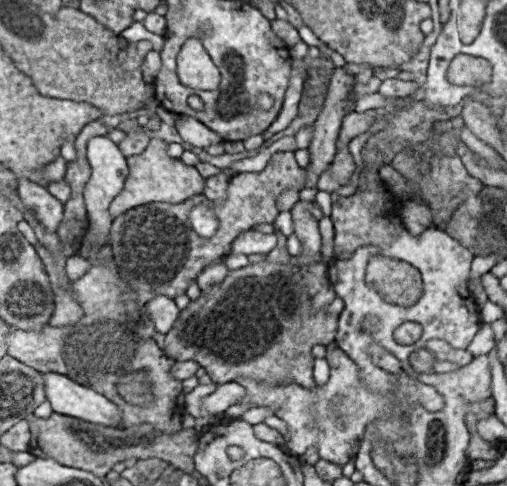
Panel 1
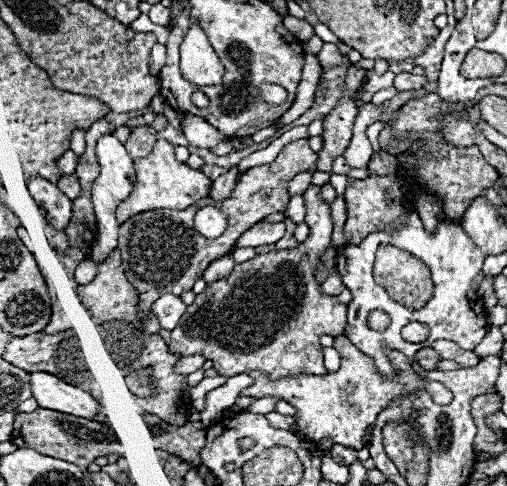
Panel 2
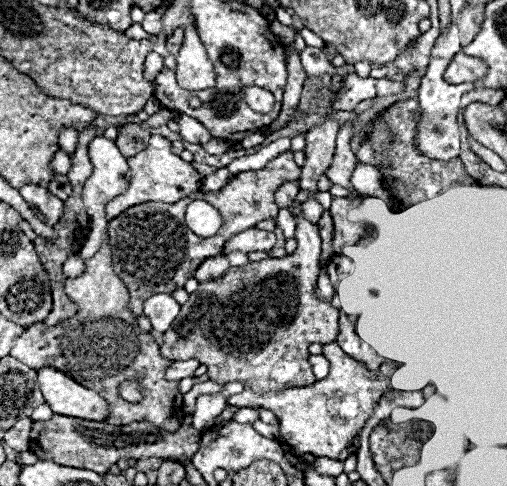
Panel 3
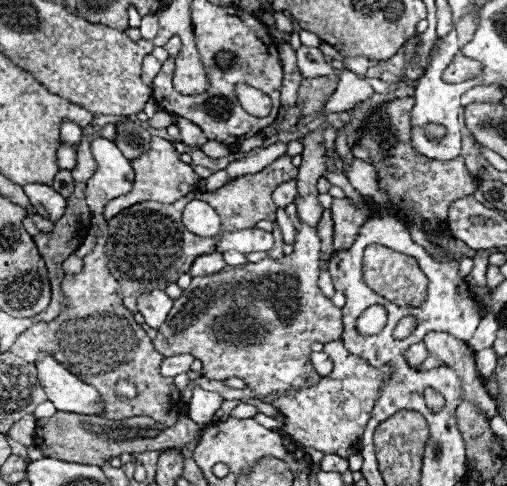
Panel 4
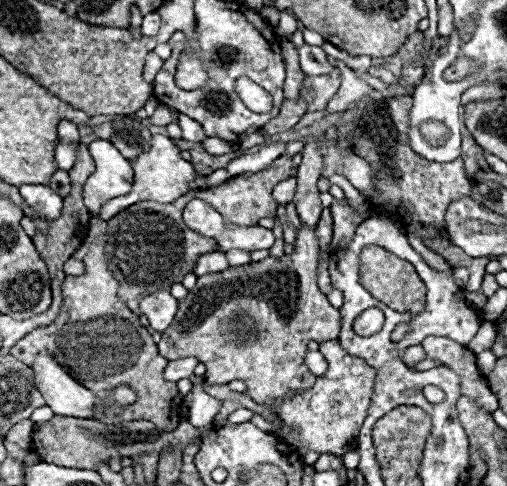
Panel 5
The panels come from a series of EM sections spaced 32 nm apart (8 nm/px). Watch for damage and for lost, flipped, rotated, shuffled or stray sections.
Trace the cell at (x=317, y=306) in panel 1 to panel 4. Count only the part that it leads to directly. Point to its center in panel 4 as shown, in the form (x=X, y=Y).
(x=325, y=283)

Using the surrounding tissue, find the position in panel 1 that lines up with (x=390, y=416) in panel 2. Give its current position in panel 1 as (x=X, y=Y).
(x=378, y=426)

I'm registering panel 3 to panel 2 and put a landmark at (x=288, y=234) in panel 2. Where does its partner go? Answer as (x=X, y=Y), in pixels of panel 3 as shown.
(x=279, y=246)

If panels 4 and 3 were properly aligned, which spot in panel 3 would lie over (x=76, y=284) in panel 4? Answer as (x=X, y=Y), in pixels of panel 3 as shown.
(x=78, y=287)

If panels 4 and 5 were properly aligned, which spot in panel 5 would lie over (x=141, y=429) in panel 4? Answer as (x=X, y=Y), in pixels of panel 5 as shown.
(x=141, y=434)

